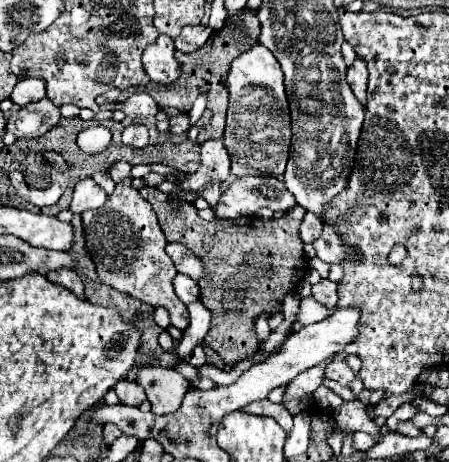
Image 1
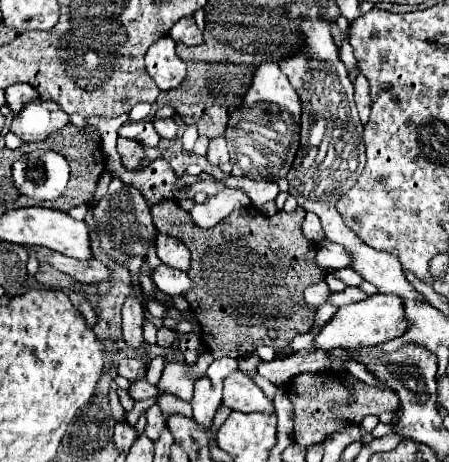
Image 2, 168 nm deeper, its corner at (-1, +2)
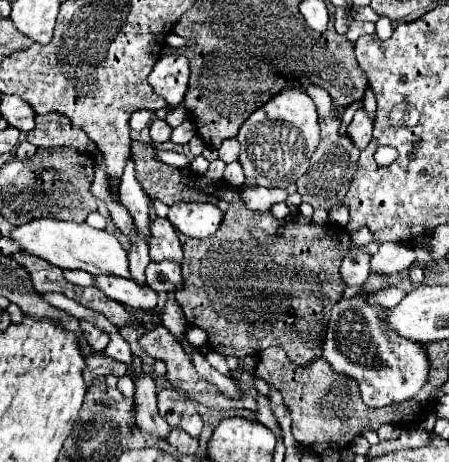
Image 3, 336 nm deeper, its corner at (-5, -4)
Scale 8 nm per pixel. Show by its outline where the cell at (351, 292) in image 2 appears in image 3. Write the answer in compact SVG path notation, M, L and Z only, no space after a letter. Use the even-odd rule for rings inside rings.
M387 287L385 291L381 289L381 291L377 291L375 295L371 293L369 295L371 299L369 299L369 303L373 303L373 305L381 305L381 307L395 307L403 297L405 297L405 291L401 289L401 287Z

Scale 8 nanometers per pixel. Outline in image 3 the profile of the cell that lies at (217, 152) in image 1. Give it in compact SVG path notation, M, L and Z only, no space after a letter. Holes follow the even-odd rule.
M225 139L219 147L219 159L225 163L233 163L239 157L239 143L237 139Z

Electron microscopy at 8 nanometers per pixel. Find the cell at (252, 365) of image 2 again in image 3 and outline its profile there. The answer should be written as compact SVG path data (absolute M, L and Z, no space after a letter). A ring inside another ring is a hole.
M257 393L257 421L261 421L263 425L267 425L269 429L277 429L277 421L275 421L275 415L271 411L271 405L269 405L269 399L263 395L263 393Z

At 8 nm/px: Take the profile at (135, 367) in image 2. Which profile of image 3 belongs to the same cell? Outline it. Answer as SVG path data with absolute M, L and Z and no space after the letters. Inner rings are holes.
M93 353L87 357L87 367L85 367L85 383L87 387L91 385L91 381L95 377L101 377L101 375L109 375L113 373L115 377L123 377L129 373L129 367L125 363L119 363L117 359L109 357L107 353Z

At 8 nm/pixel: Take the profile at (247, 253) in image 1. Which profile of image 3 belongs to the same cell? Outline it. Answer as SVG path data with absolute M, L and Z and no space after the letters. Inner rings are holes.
M141 141L131 143L131 157L135 163L137 181L141 183L143 191L151 199L157 199L167 205L179 201L209 201L209 203L217 203L225 211L225 219L219 227L219 241L217 237L179 239L185 251L185 261L183 261L183 289L175 291L175 299L181 305L187 323L207 331L209 337L207 343L211 345L211 349L225 357L257 355L259 351L275 345L285 349L285 353L299 365L317 359L331 309L341 299L345 287L339 275L339 267L343 257L349 253L349 245L351 245L351 237L347 235L347 231L339 225L333 227L331 225L323 227L315 223L291 225L285 221L277 221L269 211L253 213L245 207L237 187L225 183L211 183L201 175L191 175L189 179L181 179L179 169L157 161L153 147Z

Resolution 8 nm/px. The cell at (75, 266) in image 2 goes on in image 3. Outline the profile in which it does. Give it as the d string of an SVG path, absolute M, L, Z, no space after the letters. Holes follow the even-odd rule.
M93 275L93 285L111 299L133 309L151 309L157 305L157 293L151 287L139 287L133 279L117 275Z

